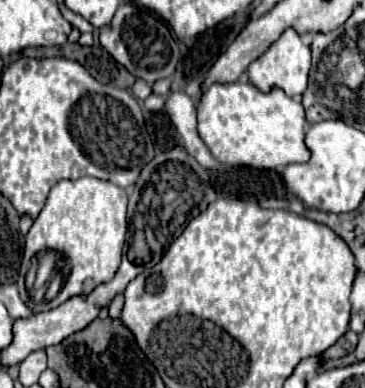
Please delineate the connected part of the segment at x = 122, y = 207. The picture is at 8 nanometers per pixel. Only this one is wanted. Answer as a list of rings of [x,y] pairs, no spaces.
[[[80,177],[76,181],[64,179],[52,187],[44,209],[40,211],[32,229],[25,236],[23,259],[16,283],[20,297],[28,303],[28,307],[30,296],[25,285],[25,276],[31,267],[32,257],[40,251],[60,251],[68,257],[72,265],[72,271],[64,287],[60,289],[60,295],[52,301],[40,303],[42,311],[54,309],[74,295],[90,295],[96,285],[106,283],[114,277],[122,259],[122,249],[128,231],[126,205],[128,195],[122,187],[94,177]]]

